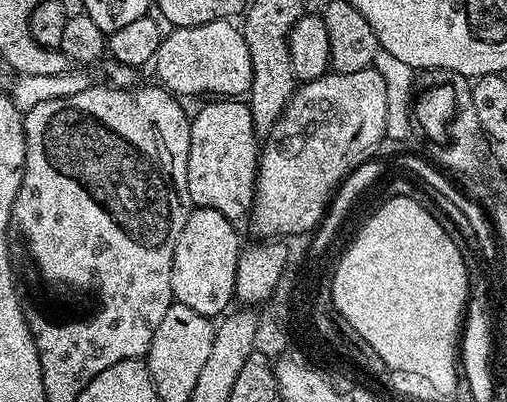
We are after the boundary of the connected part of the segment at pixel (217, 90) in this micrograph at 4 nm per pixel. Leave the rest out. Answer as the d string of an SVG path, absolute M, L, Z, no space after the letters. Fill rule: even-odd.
M229 19L204 23L204 25L171 27L160 42L152 61L158 75L157 83L179 98L242 98L252 86L252 54L244 42L241 27Z

